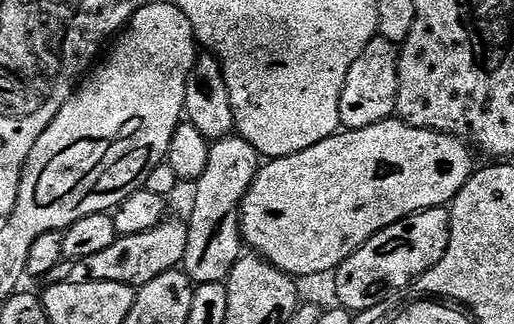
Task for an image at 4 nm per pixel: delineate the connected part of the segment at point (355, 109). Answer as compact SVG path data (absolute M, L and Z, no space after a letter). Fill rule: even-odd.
M380 37L371 40L367 49L359 53L355 65L351 65L347 73L347 81L343 85L343 93L339 101L342 128L352 129L373 125L390 118L396 112L399 89L398 58L398 44Z

